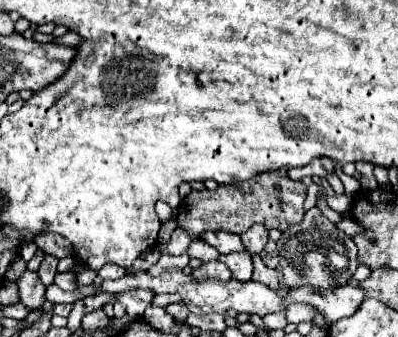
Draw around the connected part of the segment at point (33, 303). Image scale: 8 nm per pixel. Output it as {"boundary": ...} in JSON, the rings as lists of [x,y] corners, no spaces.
{"boundary":[[[25,271],[17,285],[19,285],[21,303],[23,303],[29,311],[37,311],[37,309],[43,307],[43,303],[45,303],[45,285],[41,285],[37,273]]]}

